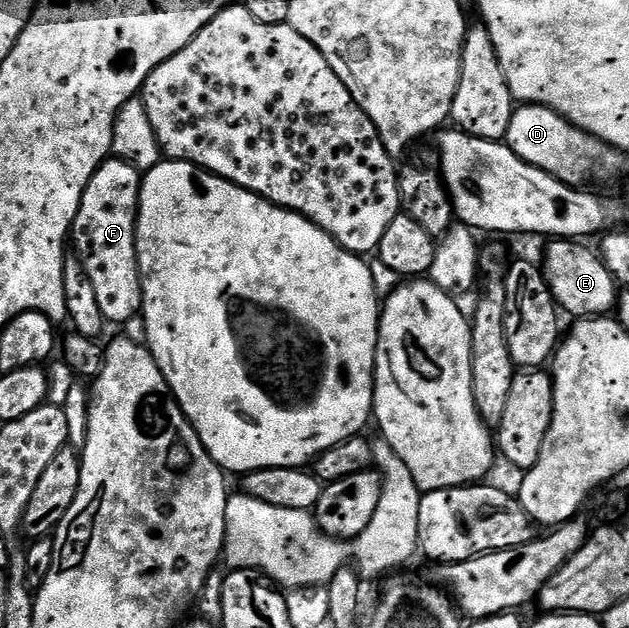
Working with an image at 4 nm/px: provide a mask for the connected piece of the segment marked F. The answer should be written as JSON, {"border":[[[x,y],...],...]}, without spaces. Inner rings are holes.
{"border":[[[105,159],[92,181],[88,181],[88,189],[84,189],[78,216],[74,219],[75,228],[86,230],[86,276],[96,292],[100,313],[104,313],[110,325],[125,325],[132,317],[142,314],[142,274],[136,249],[142,177],[143,172],[124,159]]]}

